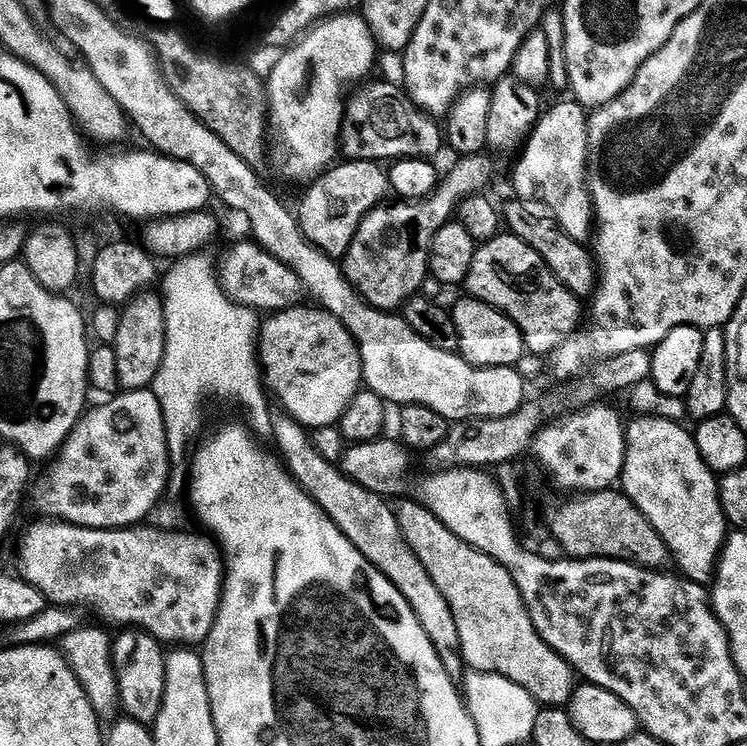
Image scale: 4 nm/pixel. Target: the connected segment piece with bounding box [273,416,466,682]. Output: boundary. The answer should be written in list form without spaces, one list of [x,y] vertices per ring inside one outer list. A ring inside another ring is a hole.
[[[291,417],[282,418],[274,422],[273,439],[281,452],[279,455],[285,468],[337,528],[350,539],[351,544],[384,573],[410,602],[411,609],[441,658],[446,674],[455,682],[461,681],[466,672],[466,665],[460,653],[460,639],[453,612],[438,586],[434,585],[429,572],[422,566],[421,560],[414,554],[413,548],[406,542],[395,509],[389,506],[391,503],[385,497],[352,481],[333,461],[325,459],[321,451],[312,446],[308,438],[309,433],[303,425]]]

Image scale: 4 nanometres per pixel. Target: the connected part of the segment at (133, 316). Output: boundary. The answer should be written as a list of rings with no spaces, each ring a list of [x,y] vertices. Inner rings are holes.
[[[142,292],[120,312],[117,338],[114,345],[117,385],[123,391],[136,391],[151,387],[162,366],[166,350],[167,330],[164,328],[164,310],[161,297],[152,292]]]

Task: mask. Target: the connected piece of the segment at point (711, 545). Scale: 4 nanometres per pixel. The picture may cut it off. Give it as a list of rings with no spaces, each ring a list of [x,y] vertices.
[[[661,416],[635,417],[637,420],[626,428],[626,458],[622,477],[622,492],[630,502],[649,520],[650,526],[658,532],[662,542],[668,547],[669,557],[680,569],[679,575],[701,586],[711,585],[716,573],[716,565],[724,542],[730,532],[730,525],[720,503],[720,486],[717,473],[706,466],[702,454],[696,445],[695,435],[684,429],[683,423],[667,420]]]

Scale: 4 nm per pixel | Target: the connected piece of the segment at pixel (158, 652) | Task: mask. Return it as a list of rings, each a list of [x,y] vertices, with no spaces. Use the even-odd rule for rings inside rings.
[[[124,630],[120,637],[111,641],[112,668],[116,673],[117,694],[119,696],[119,707],[125,717],[136,720],[145,726],[155,725],[158,714],[162,710],[162,698],[166,690],[166,676],[164,670],[165,649],[159,640],[150,633],[143,630]]]

